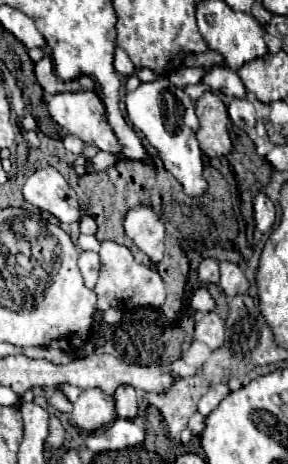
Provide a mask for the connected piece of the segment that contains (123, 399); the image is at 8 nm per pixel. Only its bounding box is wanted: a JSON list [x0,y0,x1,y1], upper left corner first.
[113,386,137,418]

